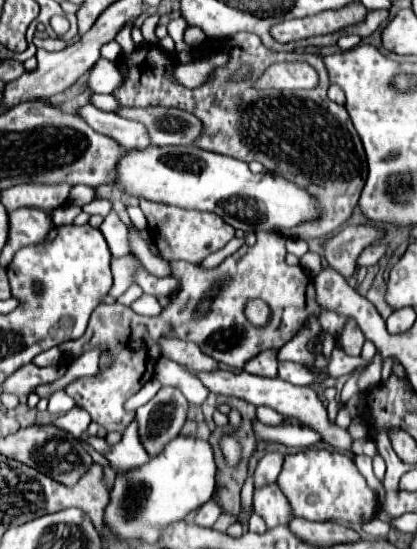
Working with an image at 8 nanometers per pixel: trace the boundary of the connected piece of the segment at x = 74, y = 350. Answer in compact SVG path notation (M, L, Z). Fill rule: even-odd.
M277 231L257 233L257 245L253 247L239 247L233 255L229 255L219 267L215 269L201 269L199 265L185 263L185 261L169 261L171 277L179 281L177 291L171 293L167 307L157 317L145 317L131 311L131 307L113 303L113 305L99 305L91 319L89 327L83 337L75 341L63 343L63 355L69 359L77 359L83 349L103 349L111 353L111 365L99 371L95 377L79 377L65 387L65 393L75 399L79 407L83 407L91 419L103 425L107 431L123 433L127 427L127 413L123 409L125 401L135 395L155 373L155 367L149 363L157 363L161 357L159 339L161 337L177 337L185 341L193 341L201 347L203 353L213 357L215 361L243 369L243 365L255 357L259 351L283 347L307 321L309 315L319 315L319 321L325 331L331 331L335 337L343 329L349 317L341 317L327 309L321 309L315 301L315 287L311 275L305 275L301 267L289 267L285 263L285 253L281 245L269 245L269 239L285 239ZM227 279L227 285L221 293L213 299L211 311L203 319L195 319L193 311L201 295L215 283ZM247 299L263 299L273 309L273 317L265 327L253 327L245 319L245 301Z

